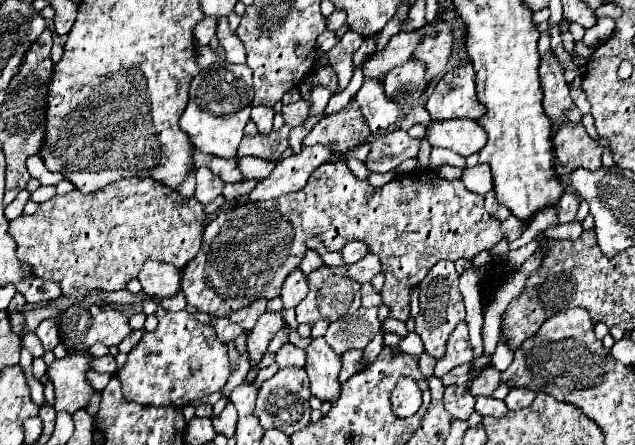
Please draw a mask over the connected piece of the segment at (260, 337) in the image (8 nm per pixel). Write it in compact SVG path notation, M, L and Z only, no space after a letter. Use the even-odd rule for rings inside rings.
M269 311L257 321L257 325L253 327L247 339L247 351L251 357L251 365L257 365L261 361L263 351L267 351L267 343L283 325L285 325L285 319L281 311Z

